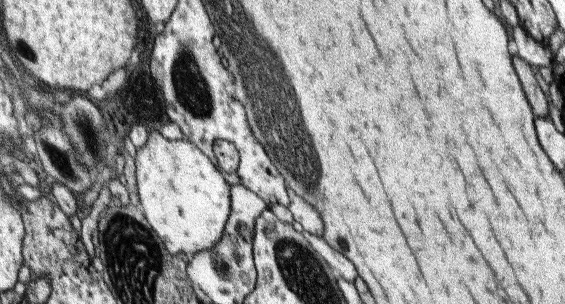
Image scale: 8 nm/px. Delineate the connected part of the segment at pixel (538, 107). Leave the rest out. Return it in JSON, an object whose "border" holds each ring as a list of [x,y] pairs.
{"border":[[[510,41],[510,47],[508,47],[510,55],[512,55],[512,67],[520,79],[520,85],[522,85],[522,91],[530,103],[530,109],[534,113],[536,119],[546,119],[548,117],[548,101],[546,101],[546,95],[544,91],[540,89],[540,85],[536,83],[534,79],[534,73],[532,73],[532,67],[522,61],[518,55],[516,55],[516,47],[512,45]]]}

